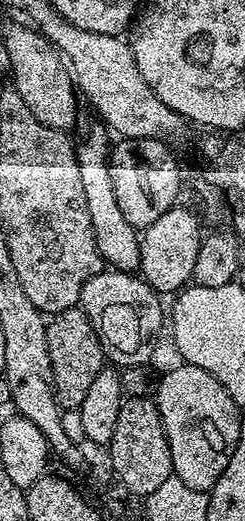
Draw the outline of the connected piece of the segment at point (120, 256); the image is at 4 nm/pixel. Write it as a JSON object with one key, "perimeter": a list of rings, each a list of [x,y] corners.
{"perimeter":[[[102,123],[95,125],[80,138],[79,144],[74,145],[75,161],[81,170],[81,186],[85,186],[85,206],[89,206],[93,238],[97,242],[97,250],[104,265],[110,266],[119,272],[138,273],[141,262],[140,233],[121,214],[121,205],[117,202],[117,194],[113,191],[113,178],[107,165],[109,159],[109,132]]]}

